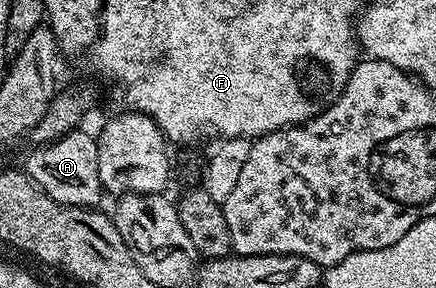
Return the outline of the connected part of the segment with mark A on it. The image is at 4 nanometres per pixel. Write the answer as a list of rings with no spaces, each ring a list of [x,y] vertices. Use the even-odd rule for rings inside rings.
[[[75,129],[64,137],[54,139],[51,143],[35,146],[34,152],[26,159],[24,170],[30,180],[40,188],[52,201],[66,207],[97,208],[104,196],[102,178],[98,168],[98,141],[93,134]]]

